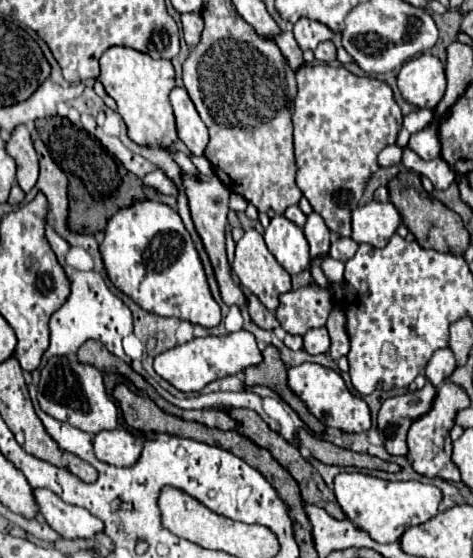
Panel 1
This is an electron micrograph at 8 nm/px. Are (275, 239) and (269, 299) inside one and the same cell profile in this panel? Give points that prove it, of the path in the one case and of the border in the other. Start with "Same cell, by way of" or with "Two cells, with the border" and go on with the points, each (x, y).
Two cells, with the border (263, 235), (265, 244), (271, 251), (271, 254), (275, 256), (277, 262), (290, 275)

